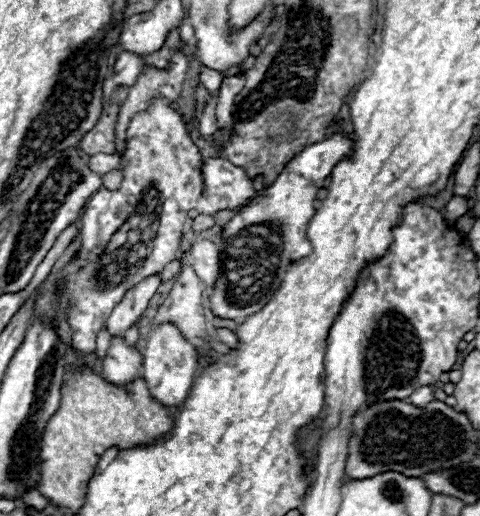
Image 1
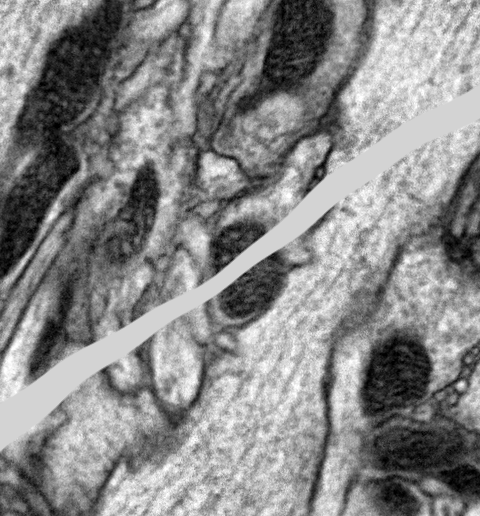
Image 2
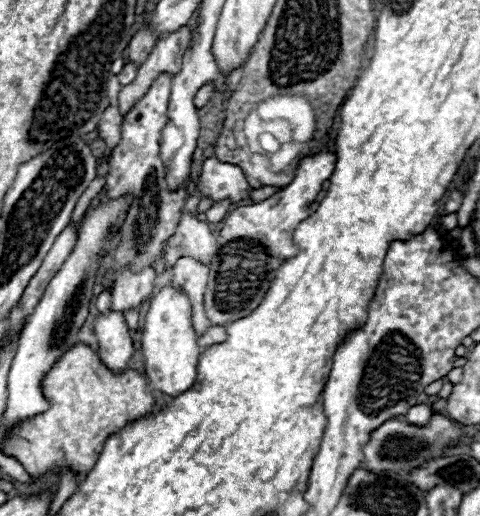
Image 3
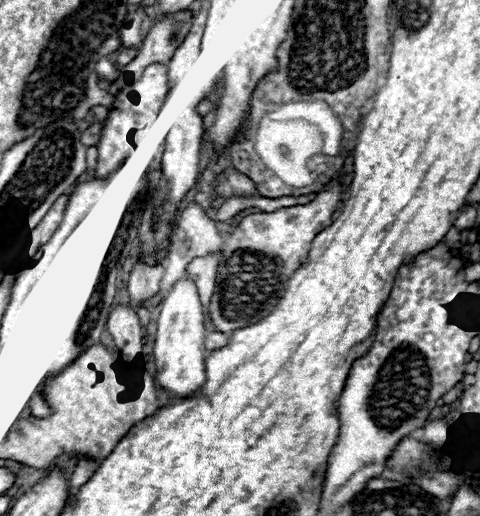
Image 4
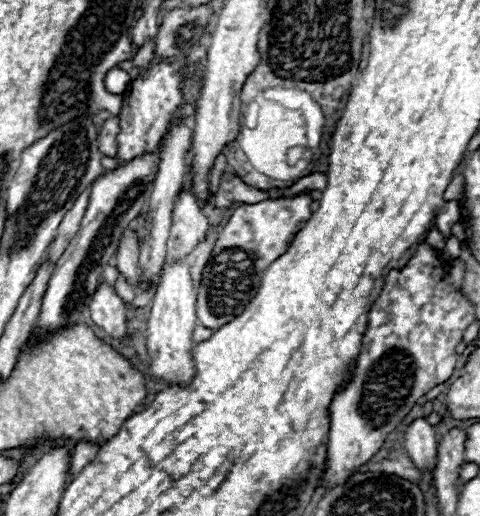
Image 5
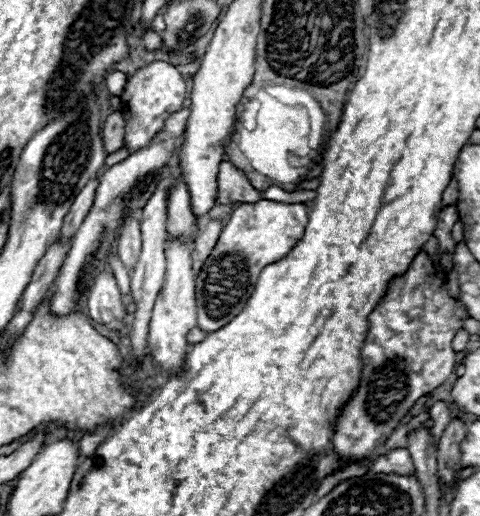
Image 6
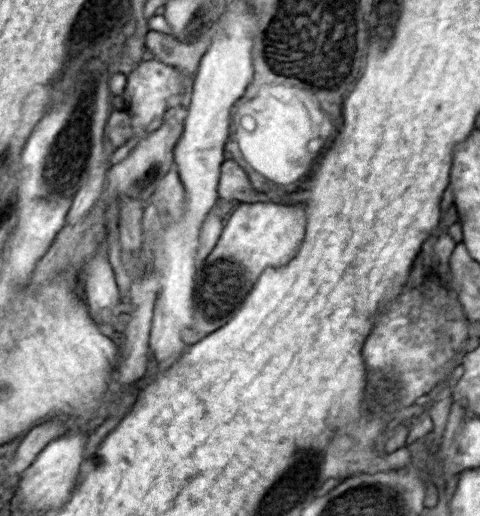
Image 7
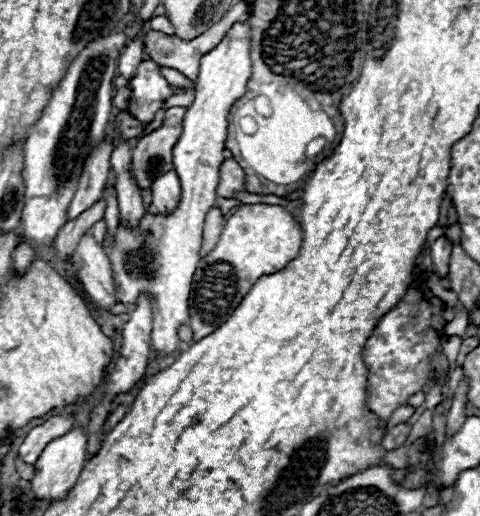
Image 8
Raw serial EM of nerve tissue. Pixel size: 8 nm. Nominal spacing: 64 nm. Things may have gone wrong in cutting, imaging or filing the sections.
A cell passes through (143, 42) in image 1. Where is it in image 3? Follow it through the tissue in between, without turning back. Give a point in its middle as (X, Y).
(173, 13)

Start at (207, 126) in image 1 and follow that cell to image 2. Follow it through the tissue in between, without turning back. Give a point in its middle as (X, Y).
(233, 68)

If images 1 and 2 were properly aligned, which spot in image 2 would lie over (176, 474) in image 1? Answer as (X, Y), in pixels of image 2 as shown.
(185, 489)

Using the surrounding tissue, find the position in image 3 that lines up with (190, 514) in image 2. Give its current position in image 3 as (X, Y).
(181, 499)

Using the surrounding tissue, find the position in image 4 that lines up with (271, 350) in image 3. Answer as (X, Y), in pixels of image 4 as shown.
(285, 357)

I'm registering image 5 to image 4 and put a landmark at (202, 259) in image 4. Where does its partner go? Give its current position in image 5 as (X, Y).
(194, 255)

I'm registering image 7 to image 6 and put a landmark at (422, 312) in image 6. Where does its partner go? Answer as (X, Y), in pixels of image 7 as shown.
(422, 312)

